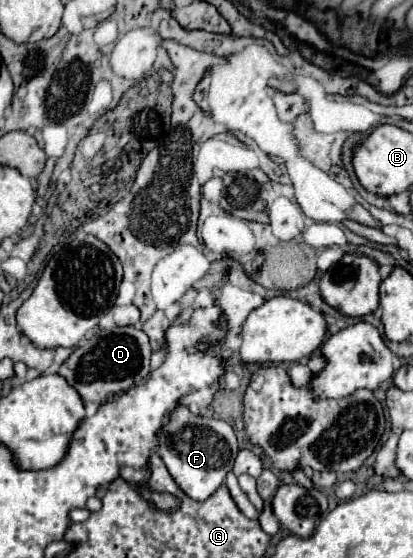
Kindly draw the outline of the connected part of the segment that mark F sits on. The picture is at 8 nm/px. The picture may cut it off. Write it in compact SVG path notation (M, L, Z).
M185 407L171 413L171 421L159 431L159 455L177 485L195 501L205 501L225 481L237 457L237 437L229 423L205 415L191 415Z

